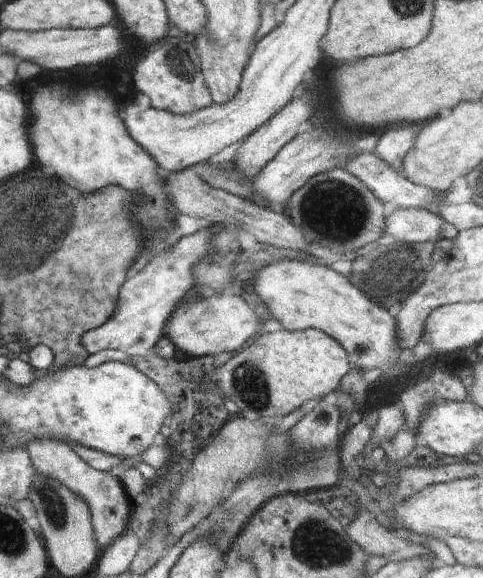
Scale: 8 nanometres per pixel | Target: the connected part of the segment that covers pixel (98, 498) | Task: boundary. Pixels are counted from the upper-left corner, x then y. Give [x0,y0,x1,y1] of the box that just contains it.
[26,436,135,549]

